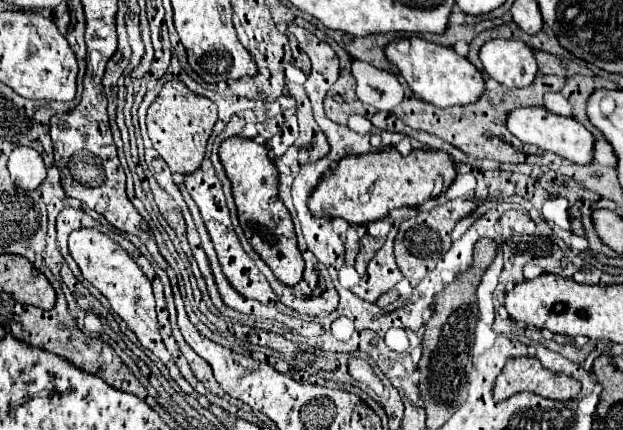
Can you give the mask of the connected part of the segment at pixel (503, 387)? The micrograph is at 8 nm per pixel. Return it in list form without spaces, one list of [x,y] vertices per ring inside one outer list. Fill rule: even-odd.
[[[516,357],[510,359],[498,375],[494,399],[502,401],[520,391],[530,391],[556,401],[572,401],[580,393],[580,381],[564,373],[548,371],[536,357]]]

